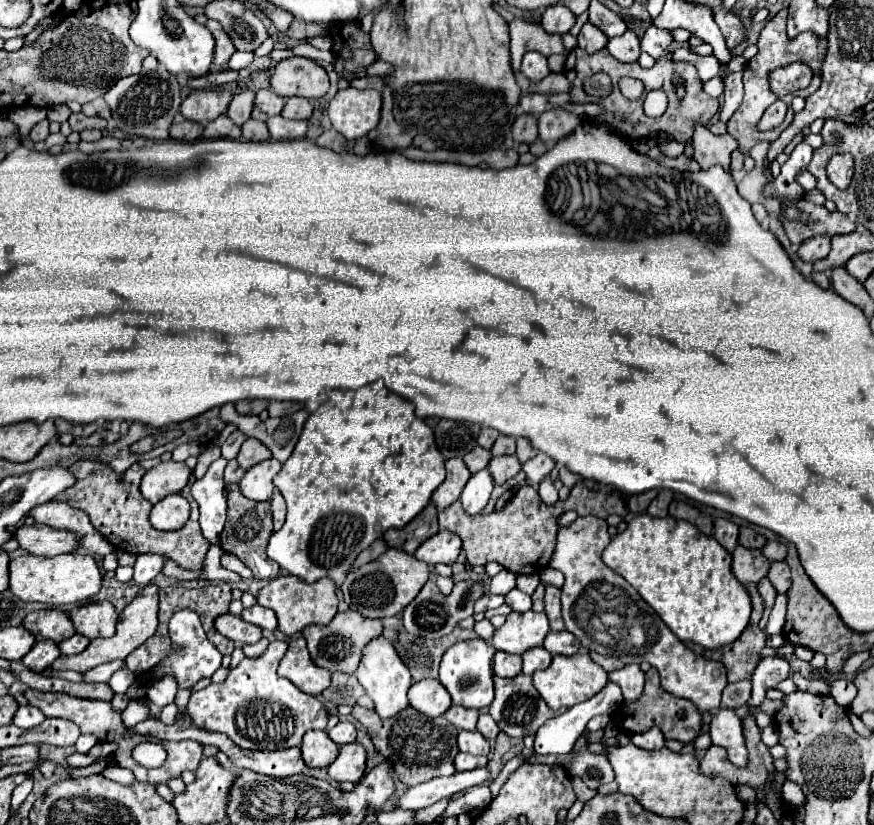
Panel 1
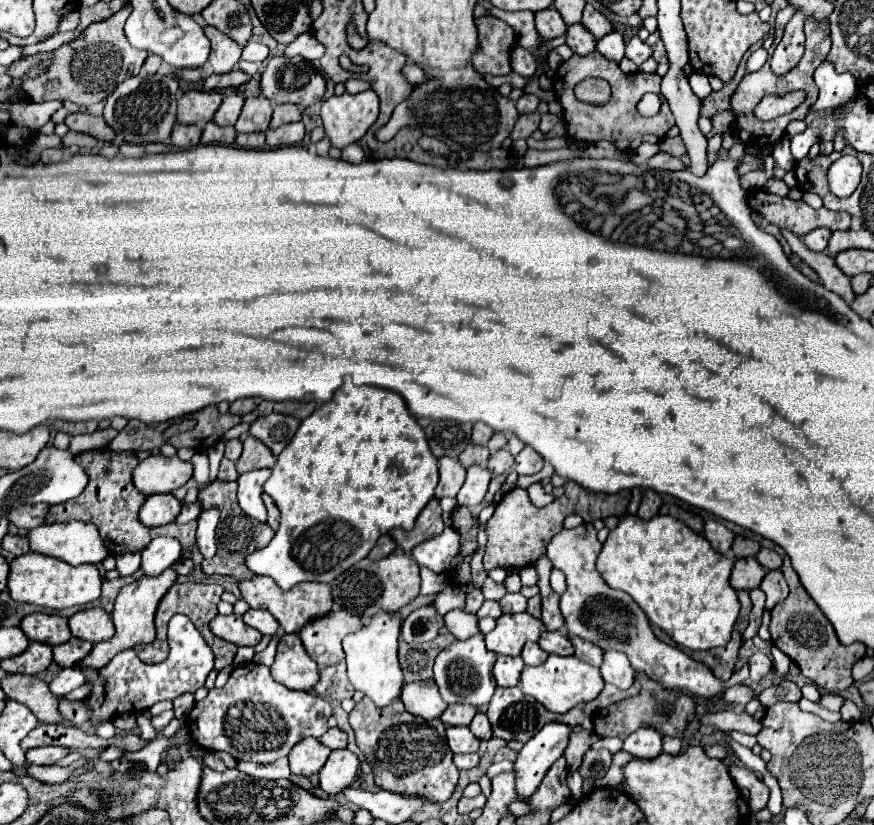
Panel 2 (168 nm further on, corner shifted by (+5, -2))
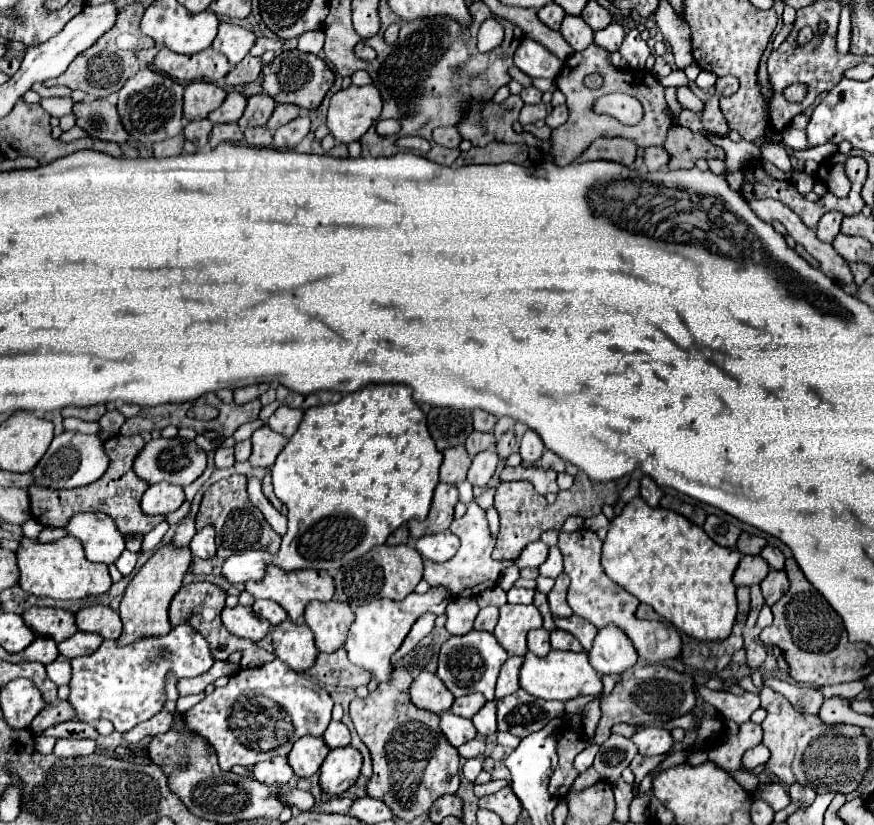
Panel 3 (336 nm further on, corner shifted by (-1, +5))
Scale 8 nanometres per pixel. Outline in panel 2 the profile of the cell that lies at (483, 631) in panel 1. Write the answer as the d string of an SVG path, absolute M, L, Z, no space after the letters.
M455 608L455 610L447 612L443 620L445 620L445 628L449 630L449 634L453 634L457 640L467 640L467 638L471 638L479 632L477 616L467 614L461 608Z

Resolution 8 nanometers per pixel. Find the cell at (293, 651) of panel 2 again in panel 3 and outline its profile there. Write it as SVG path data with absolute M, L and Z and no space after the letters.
M289 619L273 629L273 649L275 657L297 673L313 667L319 655L311 629L305 623L291 623Z

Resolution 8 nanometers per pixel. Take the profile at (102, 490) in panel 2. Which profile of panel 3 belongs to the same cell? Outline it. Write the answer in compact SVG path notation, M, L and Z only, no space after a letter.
M115 435L109 441L105 441L105 453L109 457L109 467L103 473L103 477L91 485L85 485L83 489L73 489L73 491L53 491L53 489L39 489L39 487L29 487L29 497L31 497L31 511L33 517L43 525L43 527L63 527L69 517L75 513L83 511L101 511L107 513L121 535L145 535L149 533L157 523L161 523L161 515L145 515L141 511L141 497L147 491L147 483L141 481L135 471L133 471L133 461L143 449L143 439L139 435L133 437L123 437Z

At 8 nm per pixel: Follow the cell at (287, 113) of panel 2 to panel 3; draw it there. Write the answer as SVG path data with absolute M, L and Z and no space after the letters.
M279 103L279 105L275 107L275 111L273 111L273 115L271 115L267 127L269 127L271 131L275 131L277 127L281 127L281 125L293 121L293 119L299 117L299 115L301 115L301 109L299 109L297 105L291 105L291 103Z

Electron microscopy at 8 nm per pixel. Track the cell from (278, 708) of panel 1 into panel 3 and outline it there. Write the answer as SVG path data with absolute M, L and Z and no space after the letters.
M275 659L255 669L241 669L229 679L225 687L217 687L201 703L189 709L183 715L183 719L191 731L199 733L213 745L215 753L219 755L219 767L227 771L233 765L255 765L259 761L267 761L277 755L287 755L293 743L305 735L321 737L331 721L331 709L333 709L333 699L325 689L313 687L309 679L287 669L287 665Z

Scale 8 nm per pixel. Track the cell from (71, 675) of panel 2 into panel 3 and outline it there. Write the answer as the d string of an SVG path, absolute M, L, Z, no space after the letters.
M53 661L53 663L47 665L47 675L55 685L69 685L71 663L69 661Z

